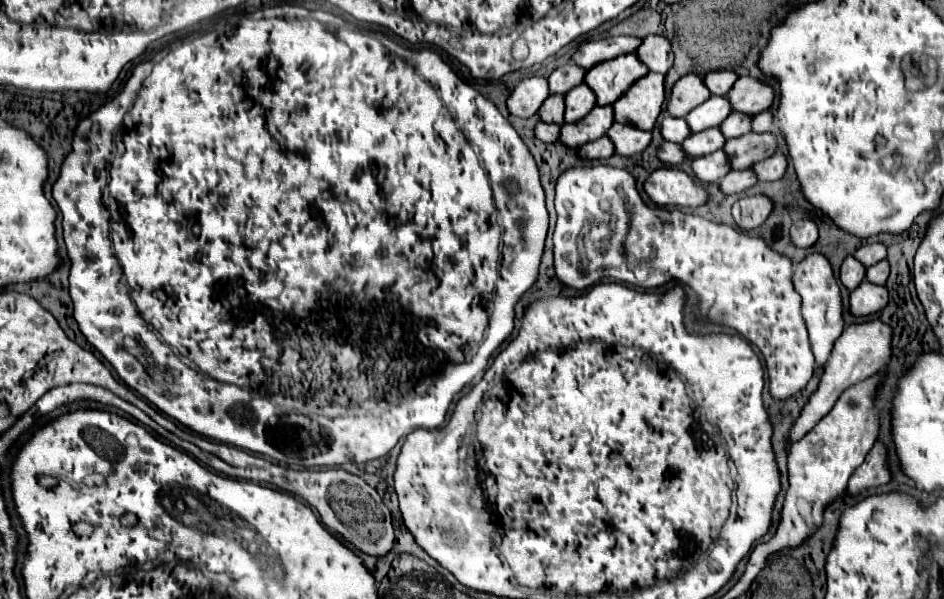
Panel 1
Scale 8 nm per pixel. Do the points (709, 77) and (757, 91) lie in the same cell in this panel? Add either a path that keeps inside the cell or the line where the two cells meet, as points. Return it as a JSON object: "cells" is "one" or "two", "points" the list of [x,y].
{"cells":"two","points":[[726,97],[728,95],[728,92],[730,91],[730,88],[732,88],[732,86],[736,83],[736,80],[739,77]]}

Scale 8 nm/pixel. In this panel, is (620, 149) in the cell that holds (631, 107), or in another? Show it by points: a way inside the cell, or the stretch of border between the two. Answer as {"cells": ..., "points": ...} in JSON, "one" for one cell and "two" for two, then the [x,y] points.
{"cells":"two","points":[[615,121],[619,122],[620,124],[627,124],[628,126],[632,125],[633,127],[639,128],[643,131],[651,131]]}

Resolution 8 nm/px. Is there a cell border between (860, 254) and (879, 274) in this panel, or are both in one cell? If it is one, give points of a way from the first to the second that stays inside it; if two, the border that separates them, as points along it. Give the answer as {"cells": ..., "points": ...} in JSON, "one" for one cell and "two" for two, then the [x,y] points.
{"cells":"two","points":[[867,269],[871,268],[872,266],[875,266],[876,264],[878,264],[878,262],[881,262],[882,260],[886,259]]}

